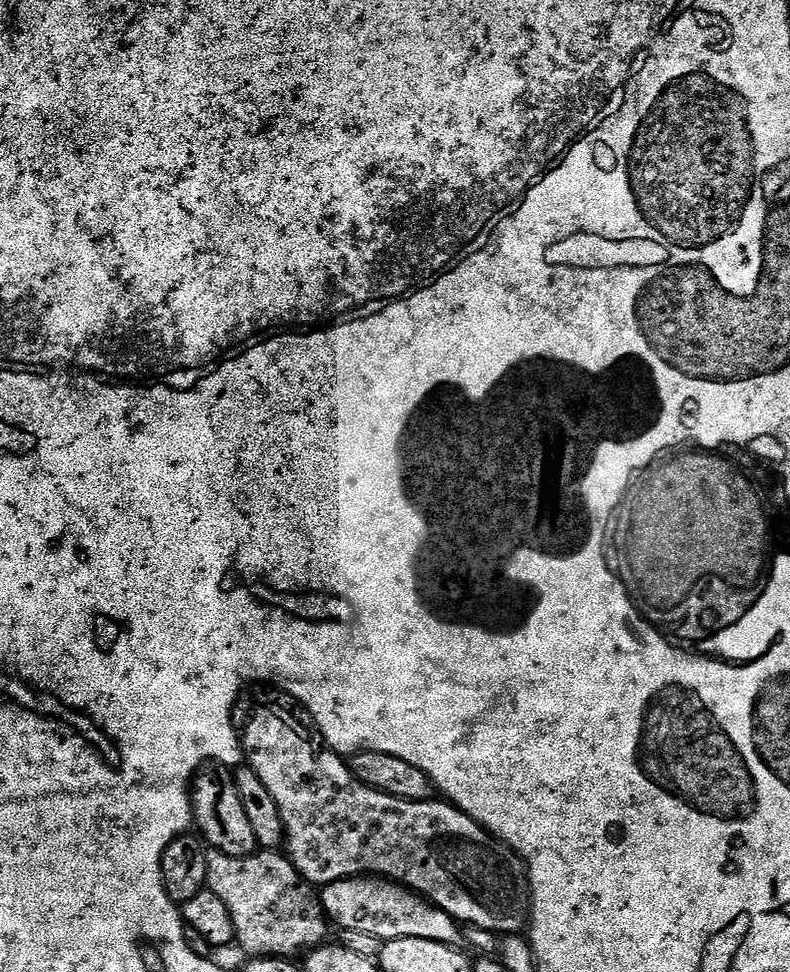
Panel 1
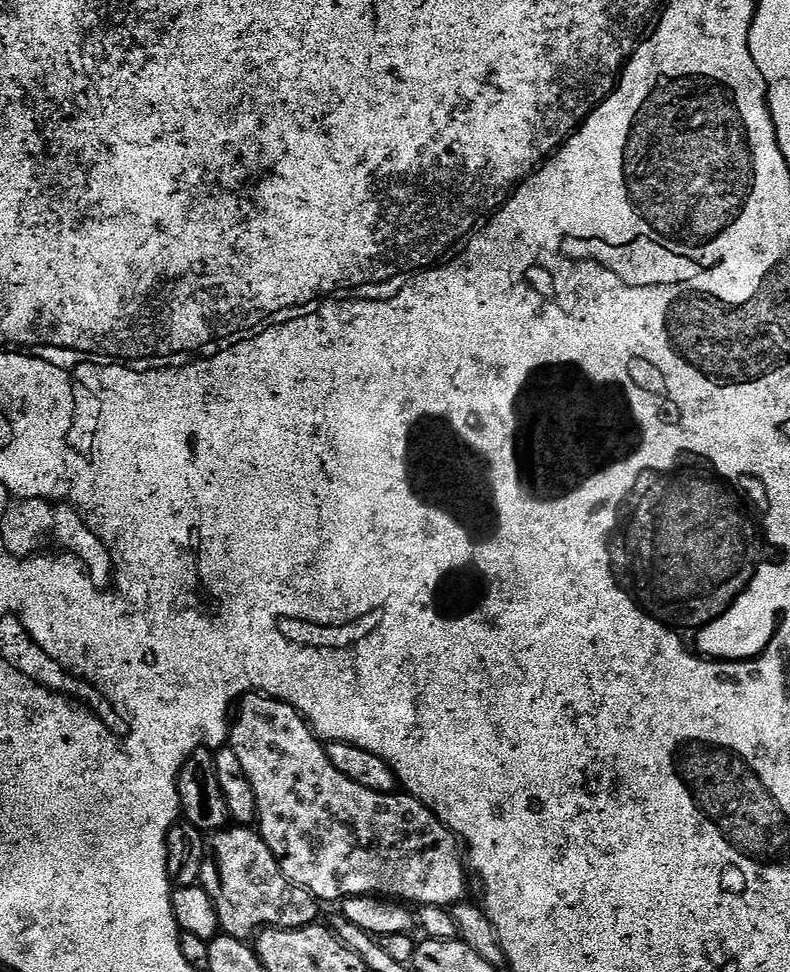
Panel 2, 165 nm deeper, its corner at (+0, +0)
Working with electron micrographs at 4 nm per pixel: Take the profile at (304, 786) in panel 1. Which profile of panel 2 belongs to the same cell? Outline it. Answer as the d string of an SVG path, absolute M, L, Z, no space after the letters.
M267 694L245 695L243 704L240 717L235 717L230 728L230 746L238 754L250 786L254 786L260 836L290 882L302 886L321 902L374 896L395 898L412 906L433 904L448 908L467 897L464 895L468 892L469 873L461 841L421 800L407 794L366 790L366 786L350 782L330 762L327 747L294 705Z

